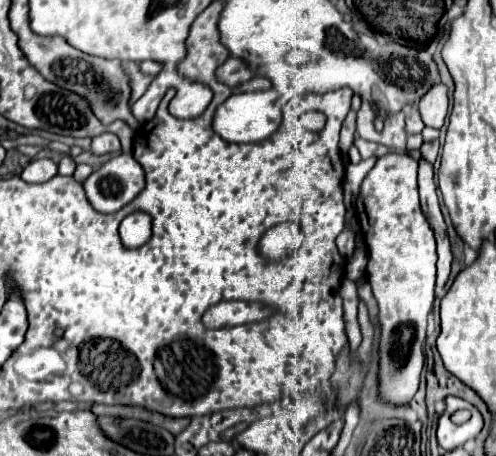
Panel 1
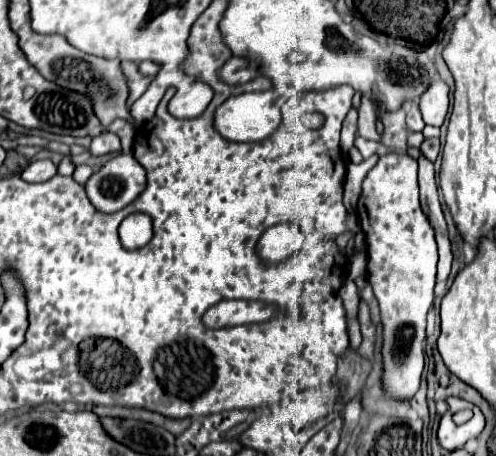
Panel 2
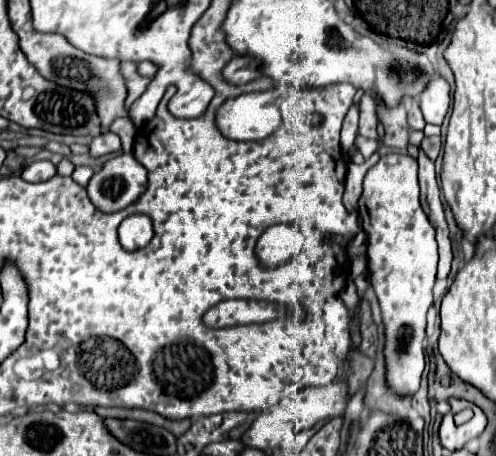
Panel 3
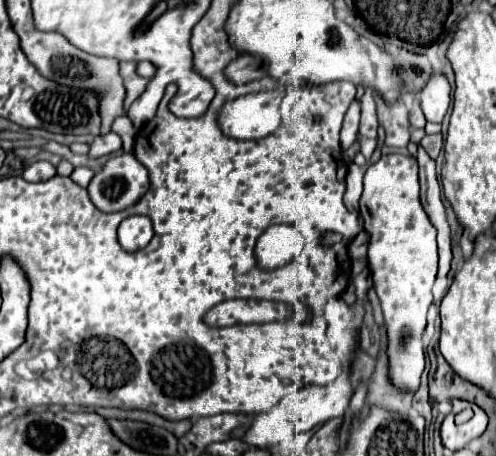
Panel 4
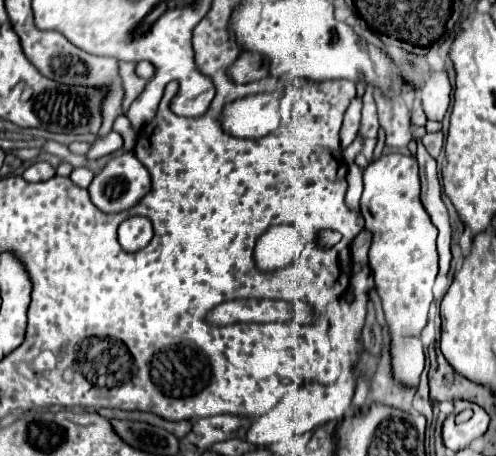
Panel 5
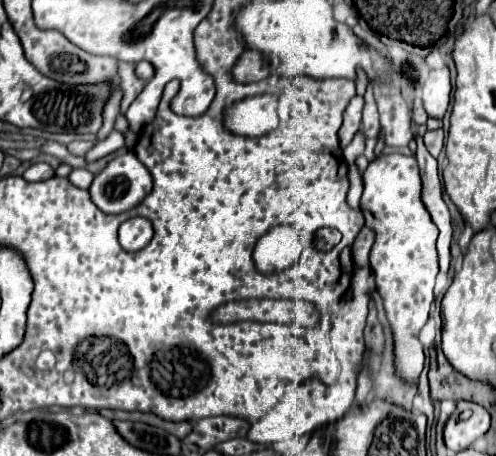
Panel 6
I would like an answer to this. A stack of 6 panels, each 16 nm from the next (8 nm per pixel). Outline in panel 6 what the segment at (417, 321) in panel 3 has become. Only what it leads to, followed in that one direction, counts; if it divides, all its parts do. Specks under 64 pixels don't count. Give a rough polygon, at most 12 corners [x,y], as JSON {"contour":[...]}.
{"contour":[[416,158],[364,174],[370,266],[396,368],[418,382],[438,228]]}

